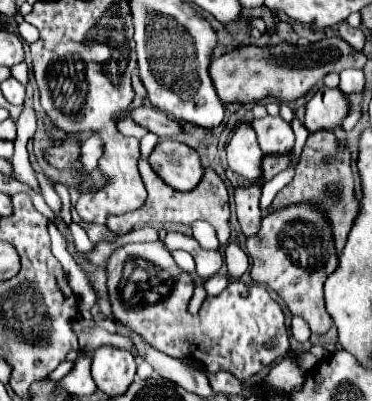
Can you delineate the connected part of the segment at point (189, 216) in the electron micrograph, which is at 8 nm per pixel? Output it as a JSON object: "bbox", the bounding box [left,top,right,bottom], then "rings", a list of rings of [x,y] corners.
{"bbox":[107,160,231,248],"rings":[[[145,160],[139,162],[139,172],[141,172],[141,178],[143,178],[145,188],[149,192],[145,206],[141,206],[135,212],[127,212],[123,216],[111,216],[109,224],[107,224],[109,230],[113,230],[115,234],[127,234],[129,230],[133,230],[133,228],[137,228],[141,224],[147,224],[147,222],[153,222],[153,224],[163,224],[163,222],[193,224],[195,220],[205,220],[205,222],[209,222],[217,230],[217,238],[219,238],[221,246],[225,248],[229,244],[229,236],[231,236],[231,230],[229,230],[229,216],[231,216],[229,194],[227,194],[227,188],[225,188],[223,180],[215,174],[215,170],[207,168],[205,174],[203,174],[203,178],[201,178],[201,182],[191,192],[177,192],[171,186],[167,186],[153,172],[153,168],[149,166],[149,162],[145,162]]]}

